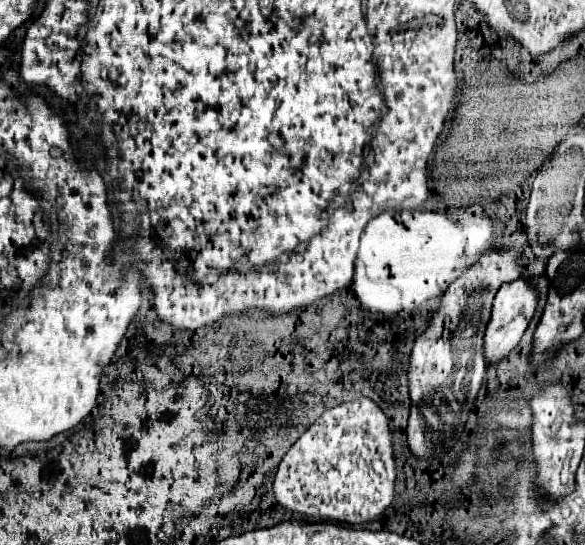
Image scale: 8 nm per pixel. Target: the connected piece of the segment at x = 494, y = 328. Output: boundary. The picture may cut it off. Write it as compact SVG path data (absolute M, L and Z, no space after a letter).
M516 279L514 283L502 285L502 289L498 291L498 295L494 299L492 317L490 317L490 321L486 325L486 333L484 333L484 359L488 365L500 363L512 355L512 351L520 343L520 339L536 311L536 305L538 305L536 287L528 279Z

